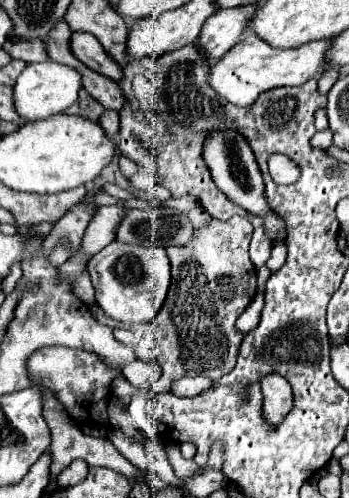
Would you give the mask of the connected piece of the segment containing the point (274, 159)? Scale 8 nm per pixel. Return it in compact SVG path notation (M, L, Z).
M273 154L269 158L269 174L277 184L293 184L293 182L299 180L301 170L285 154Z

